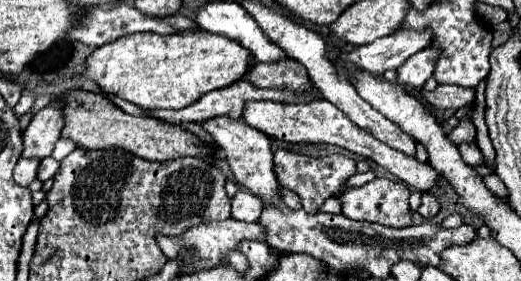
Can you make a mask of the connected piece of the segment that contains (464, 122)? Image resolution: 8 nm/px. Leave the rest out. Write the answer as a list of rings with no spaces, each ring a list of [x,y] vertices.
[[[461,119],[459,127],[457,127],[457,135],[449,135],[451,143],[461,145],[467,141],[475,141],[475,125],[469,119]]]

